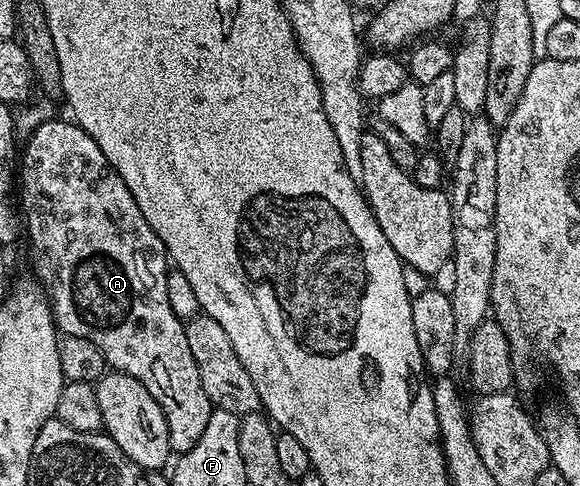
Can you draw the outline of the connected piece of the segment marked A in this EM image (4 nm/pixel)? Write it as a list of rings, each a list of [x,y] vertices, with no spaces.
[[[53,117],[46,118],[44,123],[40,123],[39,126],[32,128],[32,130],[28,132],[29,140],[27,140],[26,143],[24,140],[23,146],[19,151],[19,195],[21,191],[21,207],[19,203],[19,211],[23,216],[23,231],[27,239],[29,235],[33,263],[37,266],[37,272],[35,272],[36,278],[39,280],[41,286],[44,287],[45,294],[49,296],[49,305],[53,308],[53,322],[56,323],[58,332],[60,332],[62,336],[70,335],[71,337],[83,337],[87,341],[91,341],[91,345],[95,345],[99,349],[99,353],[103,353],[106,364],[108,364],[112,370],[122,371],[125,375],[135,377],[135,381],[139,381],[139,385],[143,385],[143,389],[147,389],[147,393],[151,393],[151,397],[155,397],[155,401],[159,401],[159,409],[163,409],[163,417],[167,417],[167,437],[169,438],[170,452],[176,453],[178,456],[186,455],[188,451],[195,449],[199,437],[203,437],[203,429],[207,429],[207,421],[211,421],[211,413],[215,408],[207,397],[207,392],[203,390],[203,381],[199,381],[199,368],[195,366],[195,357],[191,357],[191,348],[187,346],[185,323],[179,317],[175,317],[175,313],[171,309],[171,301],[167,301],[167,277],[170,273],[170,260],[167,258],[167,252],[163,245],[163,241],[155,233],[155,229],[151,229],[151,225],[147,225],[147,217],[143,217],[143,213],[139,213],[139,205],[135,205],[135,197],[131,197],[131,189],[127,189],[127,185],[123,185],[123,177],[119,177],[119,173],[115,173],[115,169],[107,161],[107,157],[103,157],[103,149],[99,149],[99,145],[95,145],[95,141],[76,121],[70,121],[68,118],[66,119],[67,120],[53,119]]]

